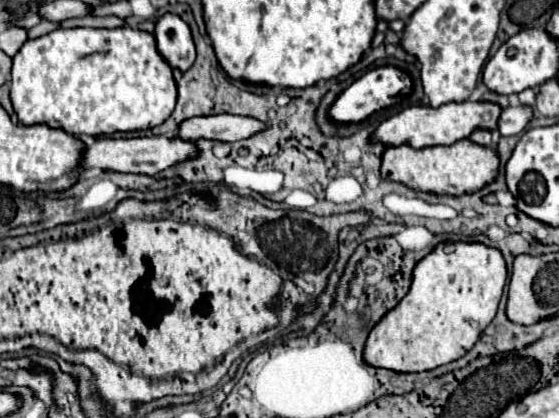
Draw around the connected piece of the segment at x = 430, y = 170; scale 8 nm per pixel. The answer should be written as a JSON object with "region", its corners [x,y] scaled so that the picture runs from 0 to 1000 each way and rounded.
{"region":[[[825,333],[810,347],[782,347],[760,356],[739,356],[732,347],[692,352],[685,361],[682,419],[692,433],[721,438],[742,457],[771,457],[796,467],[828,467],[857,457],[864,443],[886,428],[893,376],[878,352],[860,352],[839,333]]]}

